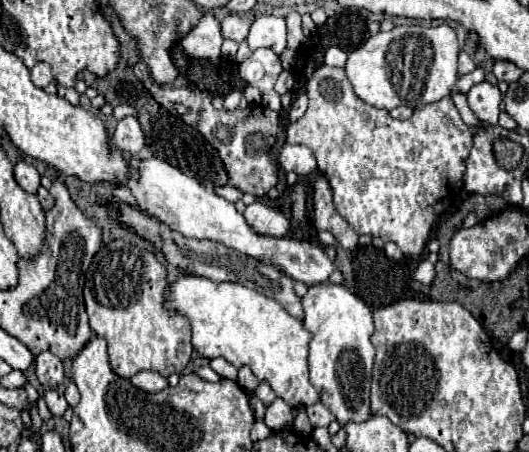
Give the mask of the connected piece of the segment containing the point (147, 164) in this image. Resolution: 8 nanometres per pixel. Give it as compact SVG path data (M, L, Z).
M133 155L129 157L127 165L131 169L137 169L137 179L129 173L125 185L131 189L133 197L137 199L139 209L161 219L171 229L183 233L185 237L219 241L225 247L231 247L243 255L249 255L253 259L279 267L291 279L303 281L305 285L317 285L317 283L329 281L329 275L333 273L333 261L327 257L323 247L311 245L307 241L289 239L289 237L277 239L277 237L253 233L253 229L245 223L243 215L237 213L233 203L207 191L203 185L199 185L197 179L187 177L181 169L169 165L167 161L159 157Z

